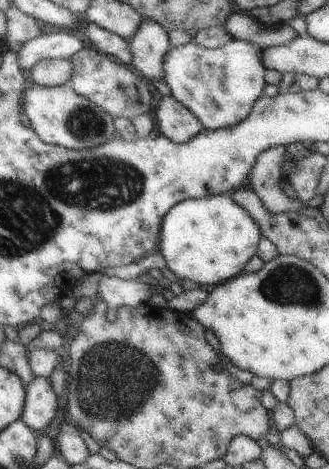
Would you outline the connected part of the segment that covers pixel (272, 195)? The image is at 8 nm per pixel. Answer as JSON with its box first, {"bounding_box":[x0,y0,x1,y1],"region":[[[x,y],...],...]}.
{"bounding_box":[247,145,302,214],"region":[[[286,145],[270,147],[263,151],[251,169],[250,179],[247,182],[251,191],[260,197],[264,207],[274,214],[302,208],[300,199],[290,199],[280,187],[286,153],[288,153]]]}

